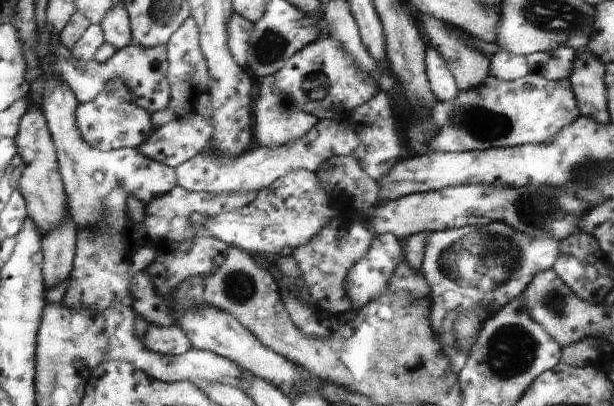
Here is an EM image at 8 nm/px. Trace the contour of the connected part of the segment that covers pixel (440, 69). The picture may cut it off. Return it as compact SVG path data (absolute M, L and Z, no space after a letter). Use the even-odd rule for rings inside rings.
M432 47L427 52L428 75L433 93L437 96L438 102L450 102L454 100L459 90L456 89L456 81L445 63L444 57Z

